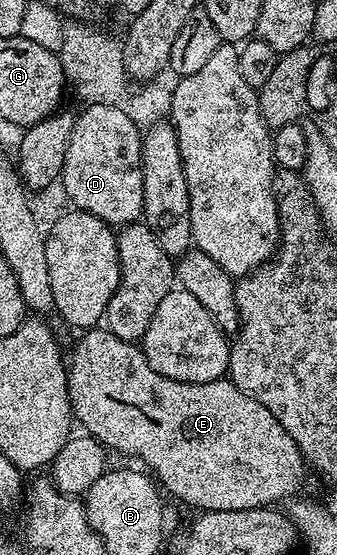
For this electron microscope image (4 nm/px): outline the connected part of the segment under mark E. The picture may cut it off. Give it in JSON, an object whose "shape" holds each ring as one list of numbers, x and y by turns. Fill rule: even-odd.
{"shape":[[94,327,88,331,82,332,77,341,77,346,73,349,73,366,68,366,67,376,69,379,69,402,73,408,73,416,76,424,82,425,84,432,96,441,100,441,106,450,117,453,126,453,129,457,138,457,142,461,140,464,159,482,160,488,166,494,178,497,185,505,190,505,193,511,247,511,248,509,263,509,272,506,273,501,281,501,284,497,293,499,298,496,297,493,305,485,305,469,307,462,305,457,299,451,295,439,283,431,279,419,263,407,263,403,256,401,251,395,244,393,241,388,234,385,228,379,218,379,211,382,181,382,179,379,168,378,167,375,161,375,151,367,145,358,142,350,134,342,124,341,114,335,110,329,104,327]]}

